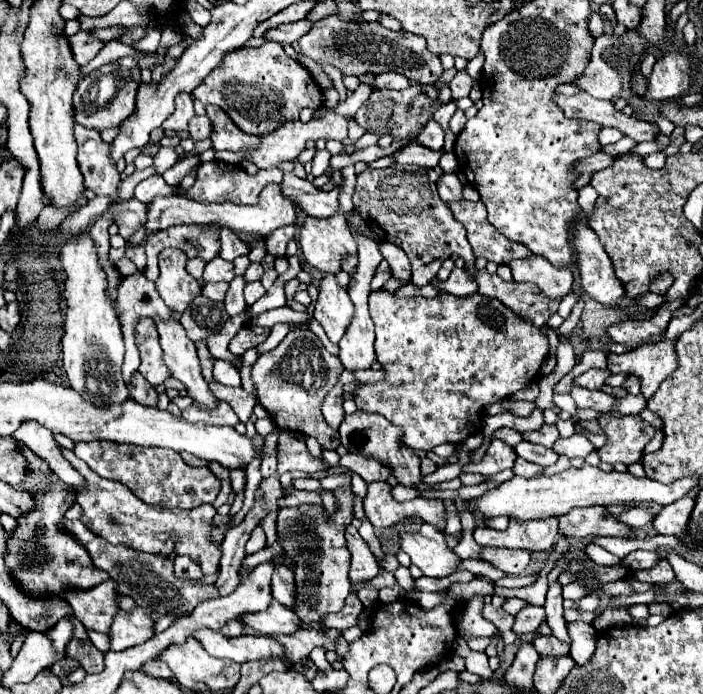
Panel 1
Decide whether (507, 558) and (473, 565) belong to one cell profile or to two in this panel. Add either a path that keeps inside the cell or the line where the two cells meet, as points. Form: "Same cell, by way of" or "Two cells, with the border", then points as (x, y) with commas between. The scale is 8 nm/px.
Two cells, with the border (479, 559), (484, 561), (490, 561), (490, 563), (493, 563), (498, 569), (500, 569), (500, 571), (504, 571), (504, 573), (507, 573), (507, 575)

